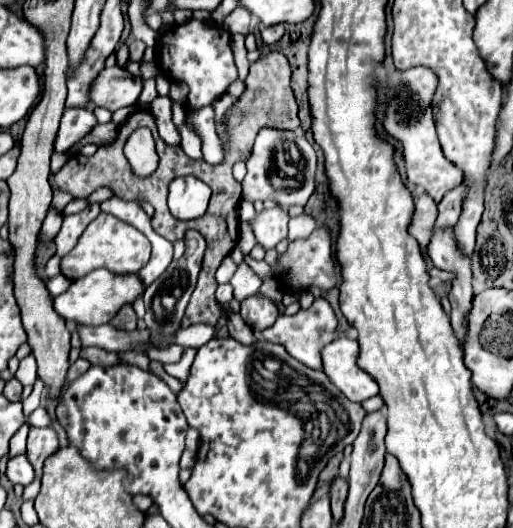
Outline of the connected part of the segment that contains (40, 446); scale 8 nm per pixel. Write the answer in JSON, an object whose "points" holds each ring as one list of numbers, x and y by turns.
{"points":[[31,427,29,429,29,439,27,439,27,459,31,461,35,475,41,479,43,463,51,453,59,449,57,433,49,427]]}

